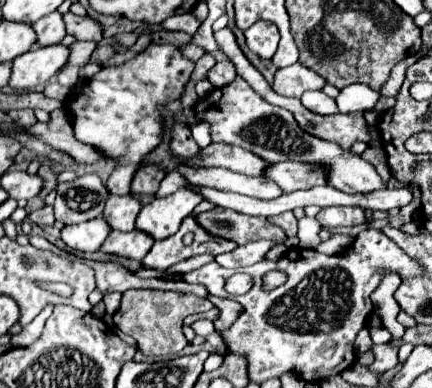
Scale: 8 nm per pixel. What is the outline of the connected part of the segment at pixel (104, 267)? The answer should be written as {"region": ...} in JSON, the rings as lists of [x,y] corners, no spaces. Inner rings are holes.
{"region":[[[88,261],[88,265],[96,271],[96,289],[100,293],[112,291],[128,291],[128,289],[174,289],[174,291],[190,291],[198,297],[208,297],[208,289],[202,285],[190,285],[186,281],[166,281],[166,279],[140,279],[120,263],[112,261]],[[108,279],[108,285],[104,283]]]}

